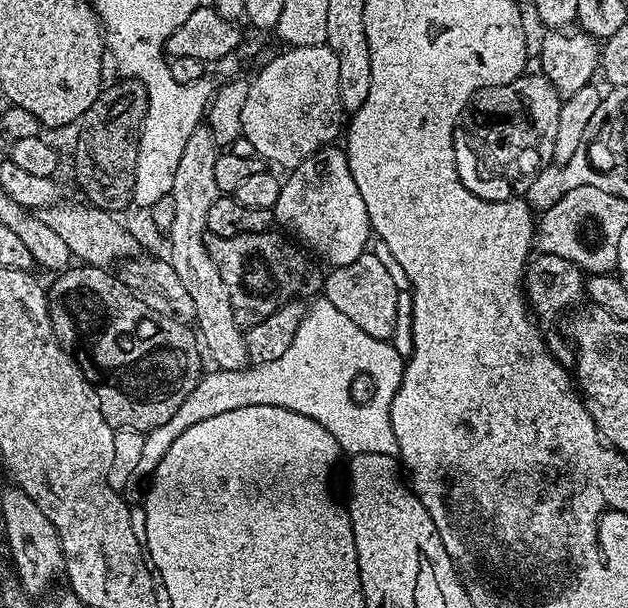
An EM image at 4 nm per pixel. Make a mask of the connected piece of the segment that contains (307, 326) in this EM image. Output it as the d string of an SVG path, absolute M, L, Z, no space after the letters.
M326 297L316 298L308 306L307 315L301 321L301 325L297 329L297 334L293 336L293 341L290 342L289 349L285 349L285 353L281 353L281 357L277 357L277 361L265 361L264 363L248 365L241 371L211 369L211 372L209 372L210 370L208 370L206 373L200 374L197 385L189 393L189 397L185 397L185 401L181 401L181 405L177 405L177 413L173 413L173 417L169 417L169 421L165 421L165 425L157 425L157 429L148 431L146 434L141 431L116 431L113 437L113 465L109 465L109 477L107 480L112 489L117 492L126 492L125 489L128 487L131 490L129 493L126 492L125 495L128 504L138 504L141 499L140 492L144 490L145 484L157 469L161 457L165 457L165 453L169 453L169 445L173 445L173 441L177 441L177 437L181 437L181 433L185 433L185 429L197 425L197 421L205 421L205 417L217 417L217 413L229 413L229 409L245 409L249 405L273 405L281 409L289 409L293 413L301 413L305 417L317 421L322 427L329 429L329 433L333 433L333 437L338 441L340 448L348 456L360 455L361 453L381 453L382 455L398 456L399 446L397 445L397 437L393 437L393 425L391 424L391 406L393 405L393 397L397 393L397 389L403 380L404 366L404 356L398 355L395 352L394 342L386 339L378 339L377 337L369 337L369 333L365 333L365 329L357 329L357 325L353 325L353 321L349 321L349 317L345 317L345 313L341 313L341 309L337 309L337 305L333 305Z

